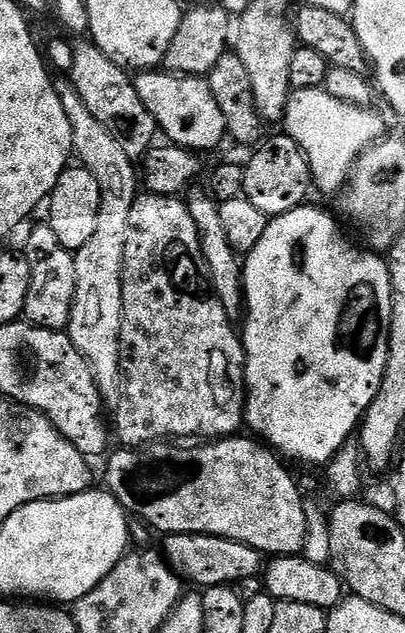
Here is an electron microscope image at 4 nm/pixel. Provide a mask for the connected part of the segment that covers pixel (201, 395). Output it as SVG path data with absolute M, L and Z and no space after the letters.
M140 194L133 202L133 210L129 214L129 226L131 229L125 242L125 262L123 263L123 321L119 335L121 338L119 369L123 378L119 381L117 401L119 409L115 412L115 420L113 416L113 432L118 443L125 448L141 448L144 444L156 443L160 438L183 438L179 436L226 438L236 435L244 427L247 411L247 375L243 373L247 365L247 354L243 351L243 341L236 325L227 317L225 306L221 306L215 293L209 290L208 277L201 267L203 251L197 234L197 226L193 226L193 214L189 214L186 203L178 196Z

